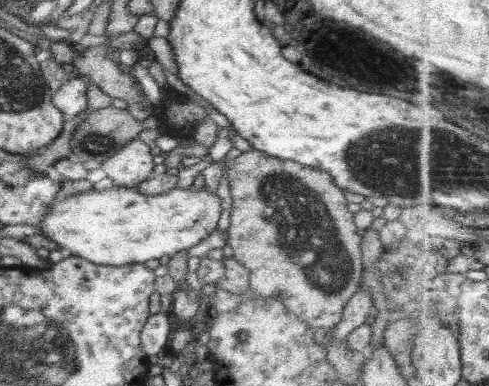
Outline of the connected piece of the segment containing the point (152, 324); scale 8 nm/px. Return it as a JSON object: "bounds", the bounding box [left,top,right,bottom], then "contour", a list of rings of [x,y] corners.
{"bounds":[140,313,172,356],"contour":[[[169,313],[150,315],[140,334],[141,348],[147,356],[162,356],[163,348],[168,343],[172,330]]]}

